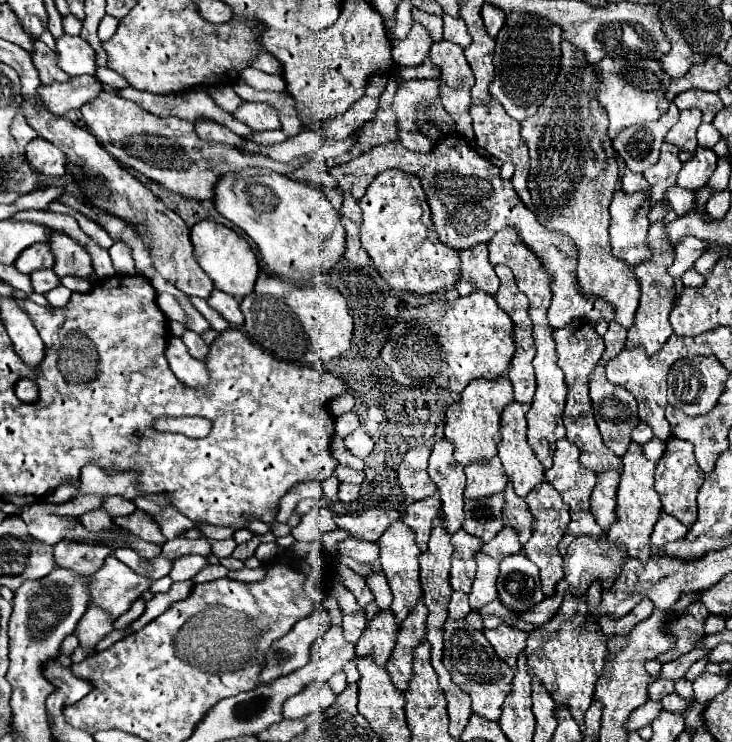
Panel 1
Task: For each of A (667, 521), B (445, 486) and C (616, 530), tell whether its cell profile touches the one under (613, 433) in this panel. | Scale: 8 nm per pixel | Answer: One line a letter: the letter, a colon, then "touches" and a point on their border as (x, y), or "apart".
A: apart
B: apart
C: touches (627, 448)

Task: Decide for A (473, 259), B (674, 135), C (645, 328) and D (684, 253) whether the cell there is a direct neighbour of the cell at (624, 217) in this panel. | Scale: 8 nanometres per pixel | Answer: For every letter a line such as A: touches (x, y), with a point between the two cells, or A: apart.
A: apart
B: apart
C: touches (650, 246)
D: apart

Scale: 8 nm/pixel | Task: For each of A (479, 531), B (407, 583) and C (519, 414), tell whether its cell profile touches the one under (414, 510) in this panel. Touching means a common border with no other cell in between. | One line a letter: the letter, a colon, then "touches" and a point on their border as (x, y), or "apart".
A: apart
B: touches (412, 534)
C: apart

